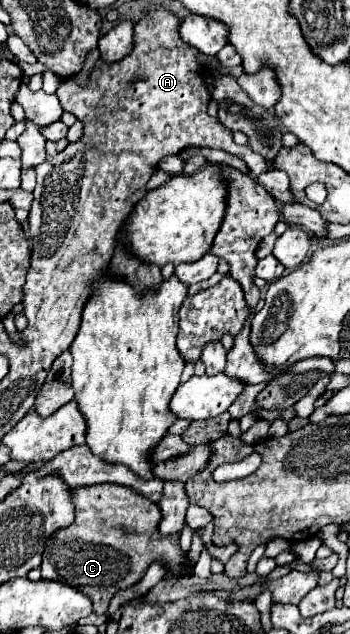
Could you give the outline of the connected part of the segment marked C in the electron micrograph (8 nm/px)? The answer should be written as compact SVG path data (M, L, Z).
M94 484L94 486L78 486L72 488L72 504L74 504L74 522L66 528L56 530L44 546L42 554L42 578L44 580L58 580L74 586L76 590L84 592L94 602L94 612L104 614L108 610L108 604L112 596L118 590L126 590L132 584L136 584L144 572L148 570L150 562L160 560L170 570L178 570L180 566L188 564L186 556L178 550L178 538L180 536L162 536L158 534L158 522L160 522L160 510L154 502L148 498L142 498L138 492L126 488L126 486L114 486L114 484Z

